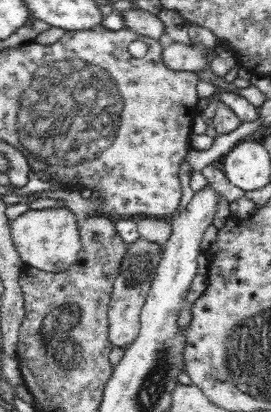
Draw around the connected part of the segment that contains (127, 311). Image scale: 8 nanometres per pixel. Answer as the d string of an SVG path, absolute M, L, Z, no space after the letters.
M141 238L128 245L108 307L109 341L111 341L112 347L125 348L137 338L140 331L140 314L147 295L149 295L155 269L162 260L163 250L164 246L157 242L150 242Z

